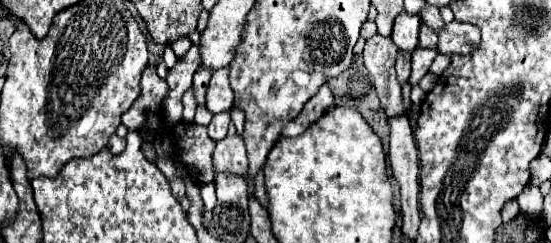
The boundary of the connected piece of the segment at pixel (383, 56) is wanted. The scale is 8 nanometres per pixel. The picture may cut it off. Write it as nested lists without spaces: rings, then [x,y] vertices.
[[[381,34],[371,36],[365,42],[365,50],[363,50],[365,68],[373,76],[373,84],[381,98],[381,108],[385,110],[387,116],[403,114],[401,86],[397,82],[397,72],[395,72],[397,54],[399,50],[391,42],[391,38],[385,38]]]

